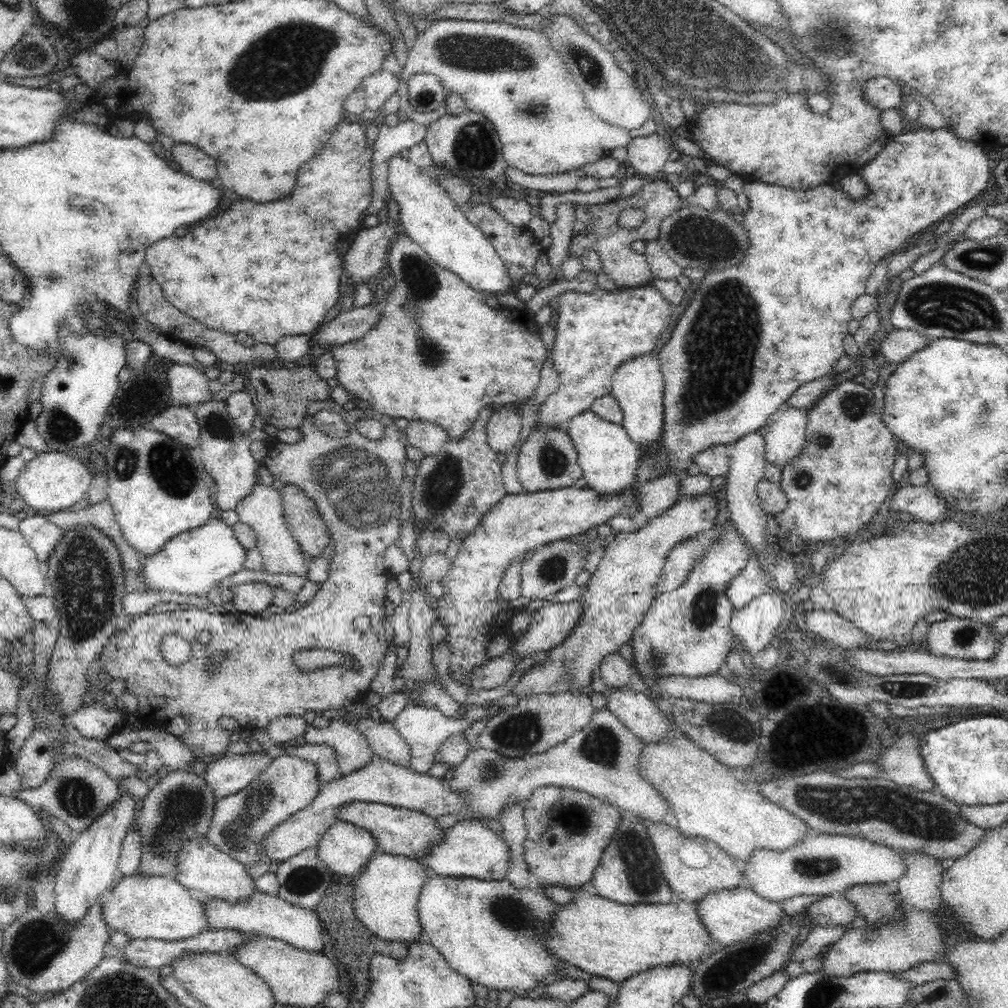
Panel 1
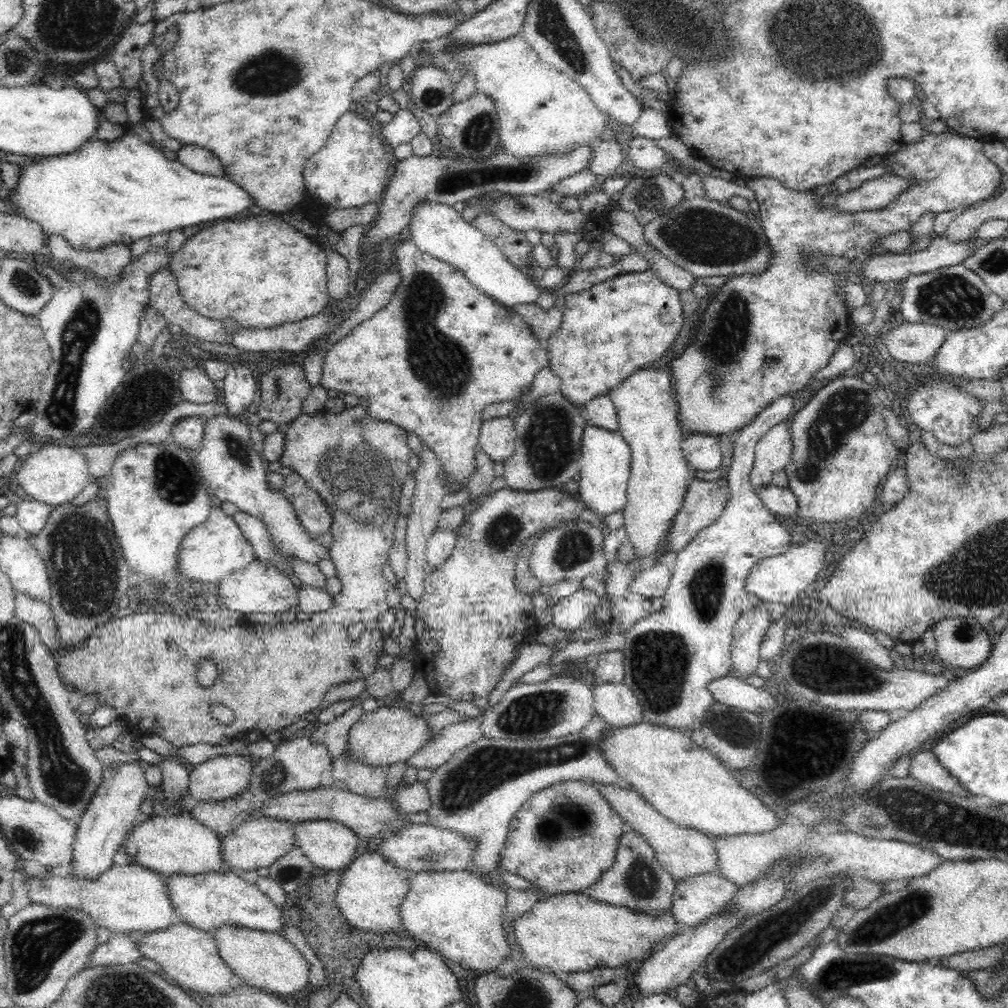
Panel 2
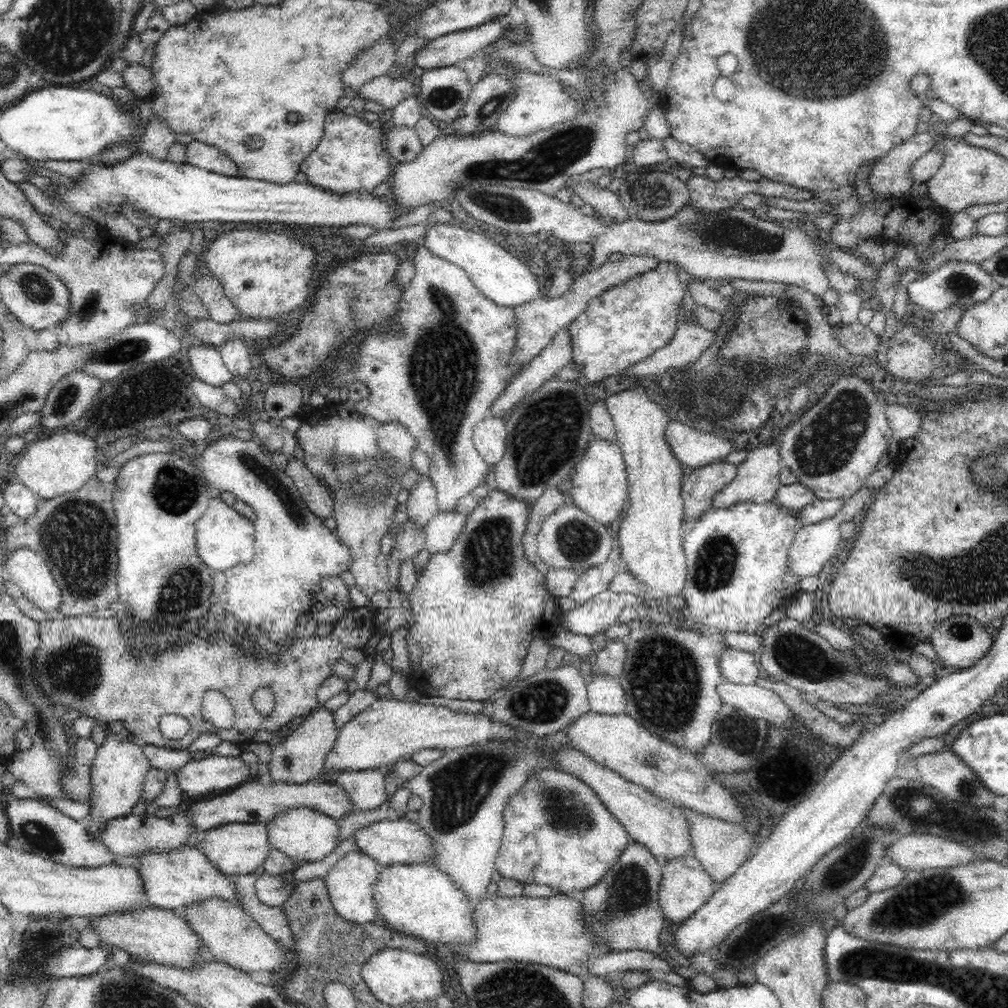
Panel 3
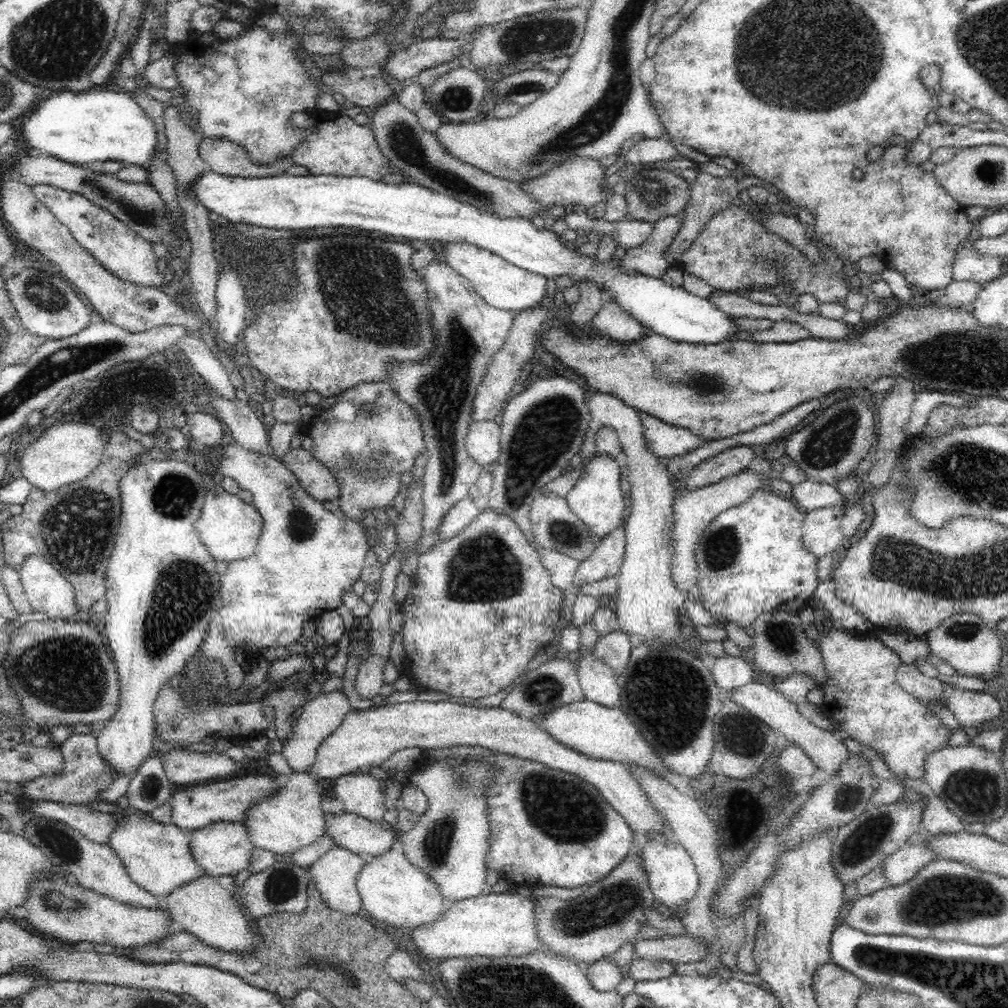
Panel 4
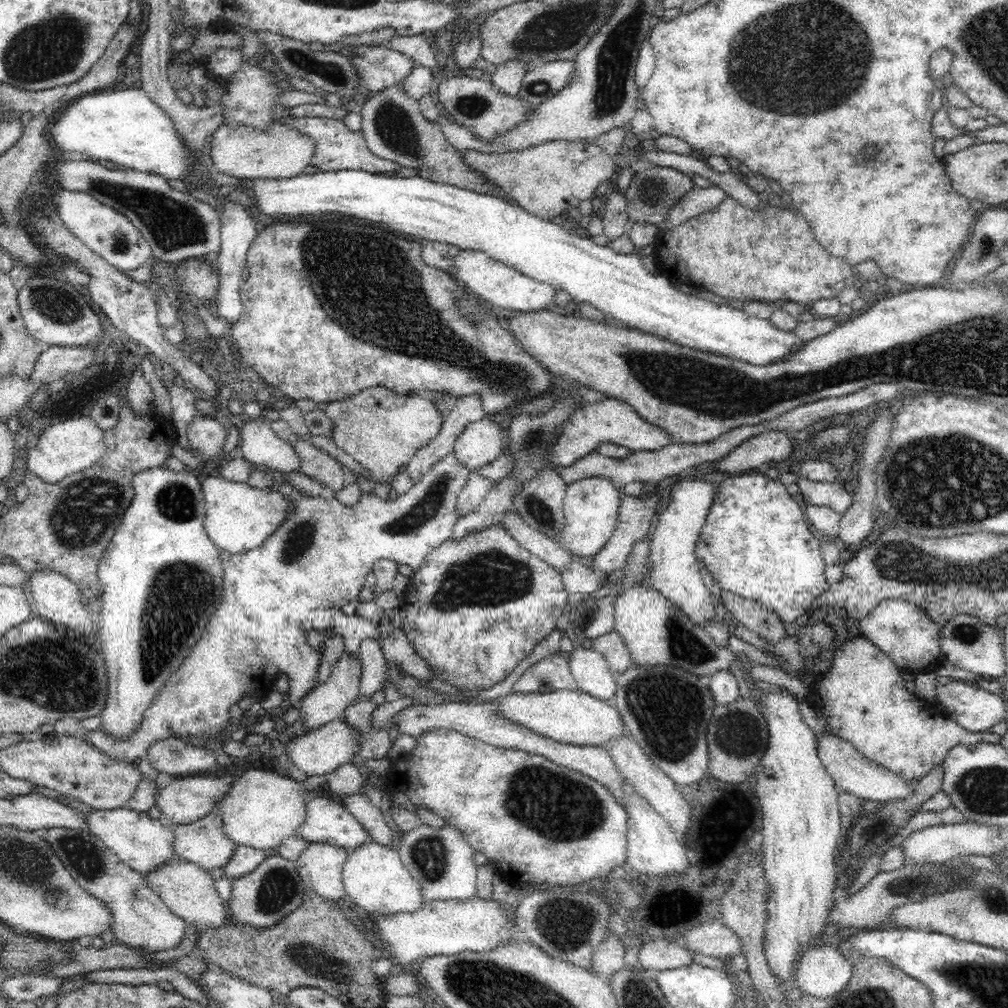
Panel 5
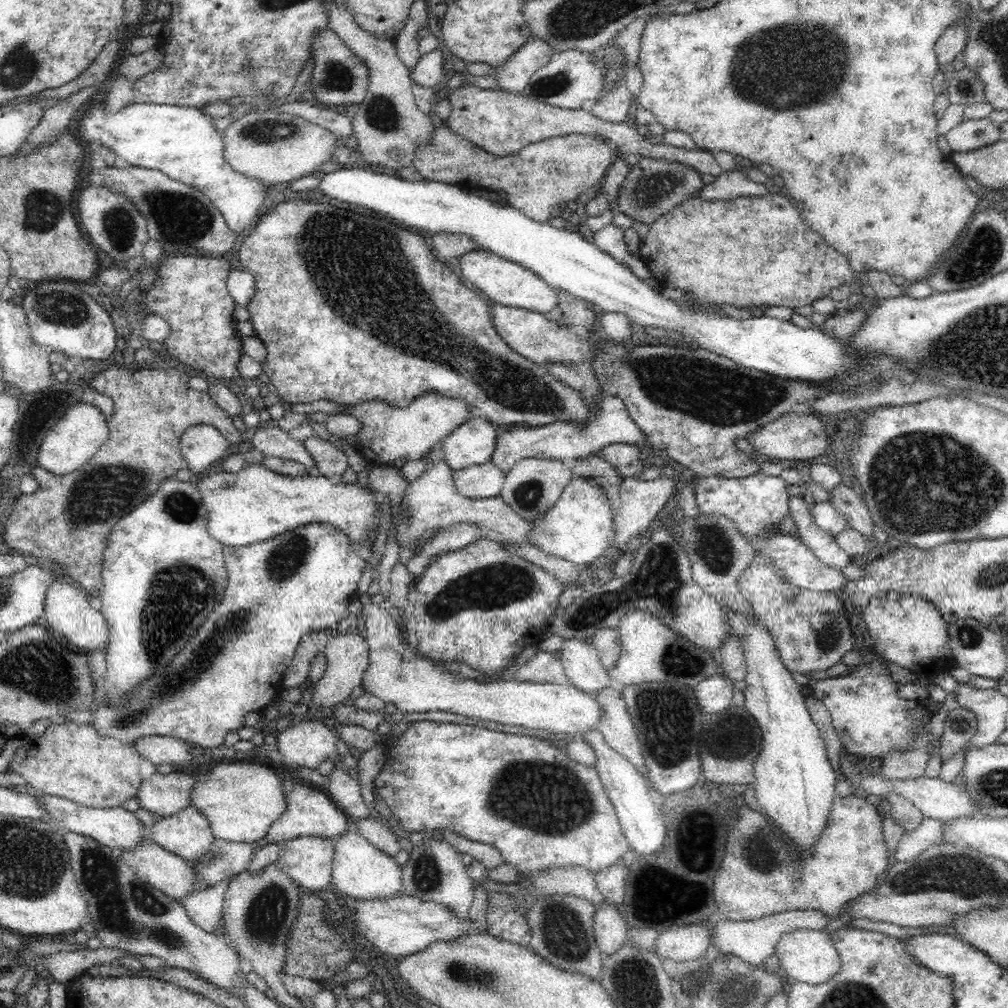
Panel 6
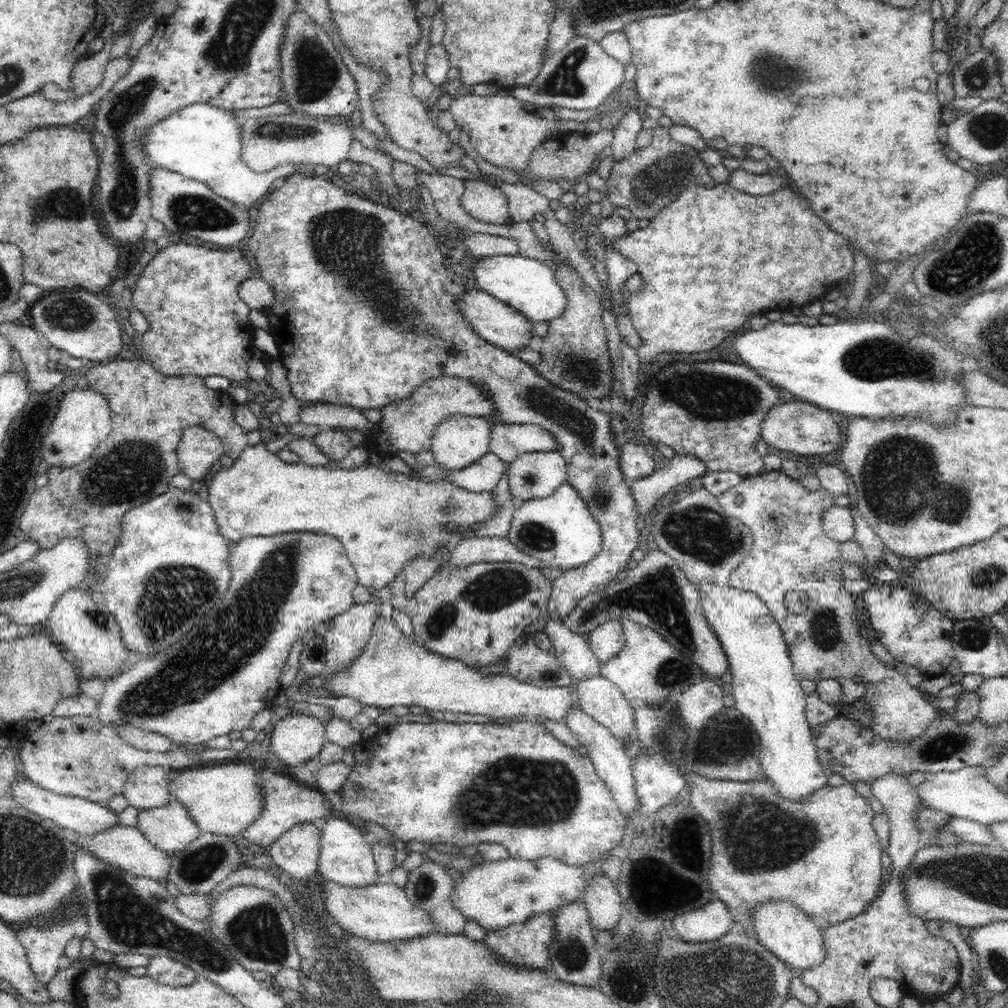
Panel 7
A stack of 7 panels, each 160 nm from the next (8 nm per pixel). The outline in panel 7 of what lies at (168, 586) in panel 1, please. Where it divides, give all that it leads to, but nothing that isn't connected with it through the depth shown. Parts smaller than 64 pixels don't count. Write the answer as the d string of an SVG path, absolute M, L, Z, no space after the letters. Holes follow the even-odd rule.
M262 442L248 445L235 459L231 468L220 469L210 480L207 501L214 513L218 531L226 542L235 542L246 537L274 536L286 532L318 532L335 536L345 548L353 564L357 580L362 586L379 591L389 585L394 576L403 570L404 563L418 554L434 554L438 544L458 541L442 531L442 524L478 524L496 510L495 499L490 493L470 493L456 488L448 481L424 483L414 475L384 471L377 467L383 457L369 452L372 465L363 465L351 470L327 467L311 467L304 463L286 464L274 455L274 450L265 448Z

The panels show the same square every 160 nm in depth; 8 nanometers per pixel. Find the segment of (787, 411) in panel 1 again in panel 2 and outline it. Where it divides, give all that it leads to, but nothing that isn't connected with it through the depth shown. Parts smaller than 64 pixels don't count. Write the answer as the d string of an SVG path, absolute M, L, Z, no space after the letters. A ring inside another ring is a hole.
M787 419L770 428L768 433L756 443L755 458L750 473L753 488L756 486L764 486L764 484L770 483L772 474L774 474L774 472L784 471L785 466L791 459L792 449L792 424L790 426Z

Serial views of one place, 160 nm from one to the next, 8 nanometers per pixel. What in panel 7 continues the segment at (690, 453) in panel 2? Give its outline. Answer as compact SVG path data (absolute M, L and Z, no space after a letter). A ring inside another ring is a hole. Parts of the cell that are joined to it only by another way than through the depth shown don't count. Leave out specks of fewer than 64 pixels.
M493 424L489 447L494 455L508 465L517 456L531 452L561 452L556 439L536 424Z

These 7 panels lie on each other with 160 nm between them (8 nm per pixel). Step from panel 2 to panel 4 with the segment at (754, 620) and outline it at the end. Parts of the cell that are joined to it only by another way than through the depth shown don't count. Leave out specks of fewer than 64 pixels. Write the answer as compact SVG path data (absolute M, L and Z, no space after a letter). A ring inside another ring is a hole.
M727 655L723 658L717 658L711 672L717 686L726 697L732 690L751 683L758 678L757 672L741 656Z

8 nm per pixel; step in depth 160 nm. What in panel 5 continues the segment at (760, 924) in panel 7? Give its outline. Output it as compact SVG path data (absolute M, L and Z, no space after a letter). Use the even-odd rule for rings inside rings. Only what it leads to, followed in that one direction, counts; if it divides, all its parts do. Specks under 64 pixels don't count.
M834 944L808 947L797 960L795 980L806 995L830 999L840 994L852 978L852 965Z

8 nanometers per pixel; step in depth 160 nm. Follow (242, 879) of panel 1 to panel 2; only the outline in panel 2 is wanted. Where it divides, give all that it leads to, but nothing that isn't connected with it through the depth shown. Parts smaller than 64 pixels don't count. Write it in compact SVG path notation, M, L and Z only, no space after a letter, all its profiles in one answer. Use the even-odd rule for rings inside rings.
M186 815L157 816L136 823L126 837L120 853L131 856L135 864L166 877L211 875L230 871L223 859L223 846L219 836L194 817L186 817Z

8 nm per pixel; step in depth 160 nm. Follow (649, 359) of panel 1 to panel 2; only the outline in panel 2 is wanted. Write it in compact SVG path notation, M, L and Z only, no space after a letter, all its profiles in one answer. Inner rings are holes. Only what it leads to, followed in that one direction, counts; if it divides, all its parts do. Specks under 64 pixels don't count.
M650 366L638 368L630 376L608 392L619 416L619 432L631 448L630 478L627 484L627 498L622 510L625 532L635 548L635 556L649 563L658 561L658 548L662 546L668 528L672 526L672 516L680 510L686 489L692 478L689 462L683 453L681 442L683 434L676 417L676 399L672 397L672 379L670 372L654 369Z

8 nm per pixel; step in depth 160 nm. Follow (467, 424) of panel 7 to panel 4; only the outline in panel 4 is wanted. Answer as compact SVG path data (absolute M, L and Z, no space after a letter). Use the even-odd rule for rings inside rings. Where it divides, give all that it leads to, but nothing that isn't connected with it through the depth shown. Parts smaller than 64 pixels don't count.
M499 419L474 421L466 437L469 455L485 468L491 467L500 456L501 426Z

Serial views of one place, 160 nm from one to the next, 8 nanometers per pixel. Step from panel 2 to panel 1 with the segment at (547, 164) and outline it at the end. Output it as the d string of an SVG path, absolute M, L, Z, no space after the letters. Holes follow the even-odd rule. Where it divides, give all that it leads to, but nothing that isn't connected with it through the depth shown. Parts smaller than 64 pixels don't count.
M388 202L388 222L370 229L362 228L350 242L344 255L344 269L349 277L350 286L356 289L359 283L365 285L376 276L384 266L388 246L397 237L399 209L396 202Z

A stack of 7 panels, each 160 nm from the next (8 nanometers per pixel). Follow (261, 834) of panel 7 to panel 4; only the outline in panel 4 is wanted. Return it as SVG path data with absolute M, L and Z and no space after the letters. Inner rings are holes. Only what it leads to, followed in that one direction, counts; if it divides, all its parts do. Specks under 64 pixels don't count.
M325 813L325 832L333 836L338 847L346 848L350 852L358 854L370 854L370 856L380 856L392 848L401 848L398 844L403 832L395 832L384 820L368 820L354 813Z

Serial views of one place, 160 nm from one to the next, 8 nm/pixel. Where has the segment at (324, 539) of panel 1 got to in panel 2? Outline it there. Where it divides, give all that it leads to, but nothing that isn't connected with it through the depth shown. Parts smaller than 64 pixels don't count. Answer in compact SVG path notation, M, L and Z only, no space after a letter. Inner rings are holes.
M294 472L285 477L282 491L304 533L320 543L321 536L331 532L332 522L332 515L323 498Z

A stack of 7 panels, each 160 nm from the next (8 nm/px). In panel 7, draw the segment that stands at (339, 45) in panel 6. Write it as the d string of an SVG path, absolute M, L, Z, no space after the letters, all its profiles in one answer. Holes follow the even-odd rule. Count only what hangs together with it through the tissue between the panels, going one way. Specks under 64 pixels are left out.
M302 9L289 16L287 27L283 32L281 46L281 61L283 71L281 79L283 84L284 98L290 108L294 108L300 115L314 116L347 116L354 118L358 111L359 92L356 81L344 64L342 55L335 44L330 40L328 32L319 24L316 24Z

